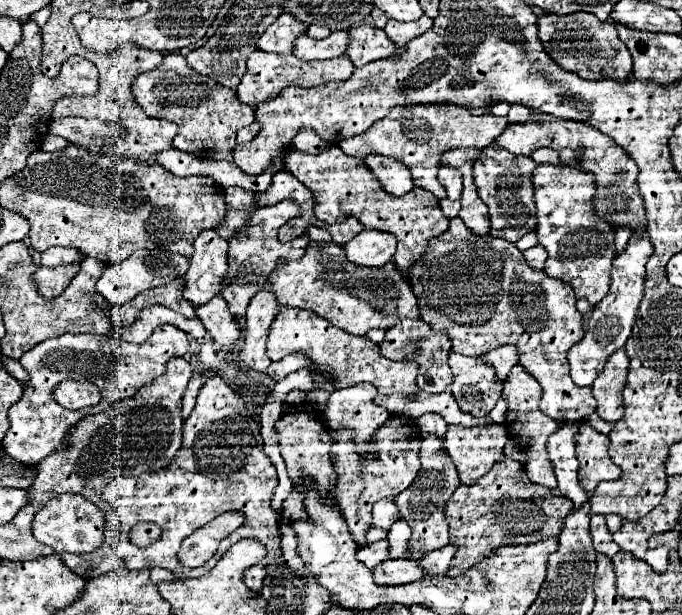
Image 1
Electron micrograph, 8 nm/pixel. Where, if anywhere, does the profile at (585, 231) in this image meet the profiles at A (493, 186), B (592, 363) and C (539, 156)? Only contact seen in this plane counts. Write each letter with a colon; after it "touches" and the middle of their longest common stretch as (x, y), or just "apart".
A: touches (533, 197)
B: touches (609, 280)
C: touches (548, 162)

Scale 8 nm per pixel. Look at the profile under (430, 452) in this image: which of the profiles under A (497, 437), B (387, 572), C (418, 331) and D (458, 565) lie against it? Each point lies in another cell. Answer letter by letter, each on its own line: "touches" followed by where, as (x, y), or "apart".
A: touches (453, 463)
B: touches (413, 560)
C: apart
D: touches (445, 515)

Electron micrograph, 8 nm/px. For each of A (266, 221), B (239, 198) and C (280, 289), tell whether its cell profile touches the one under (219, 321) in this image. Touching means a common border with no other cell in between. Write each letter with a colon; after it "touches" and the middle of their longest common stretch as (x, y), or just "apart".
A: touches (227, 305)
B: apart
C: apart

